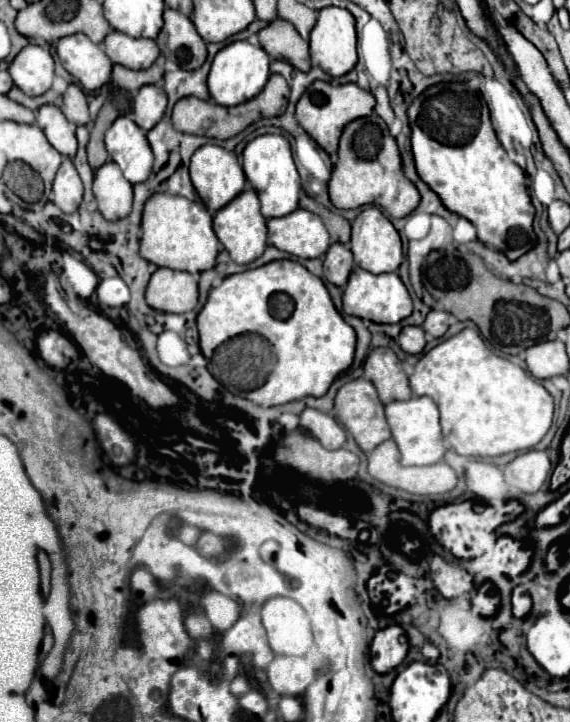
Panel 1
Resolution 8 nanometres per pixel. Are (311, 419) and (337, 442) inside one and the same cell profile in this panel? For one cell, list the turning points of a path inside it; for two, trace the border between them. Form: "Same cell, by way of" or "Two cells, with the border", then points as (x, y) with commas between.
Same cell, by way of (325, 425)

